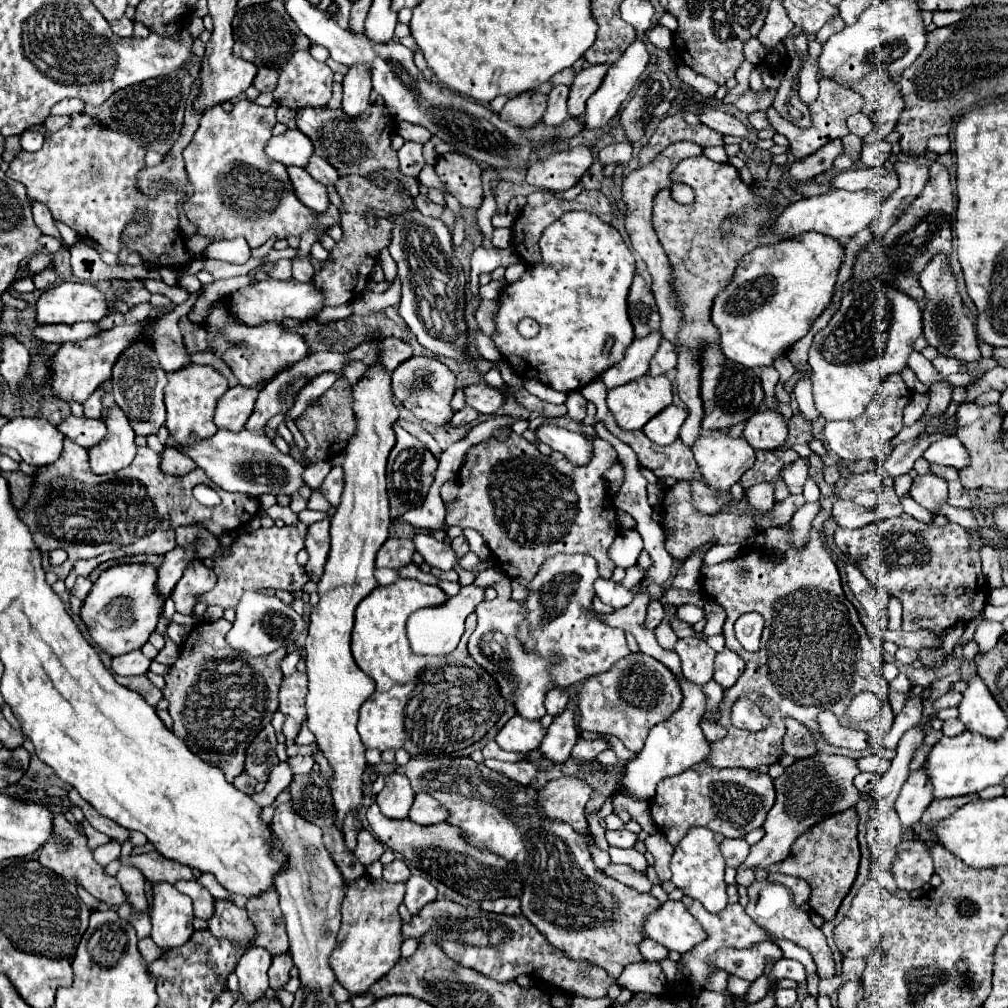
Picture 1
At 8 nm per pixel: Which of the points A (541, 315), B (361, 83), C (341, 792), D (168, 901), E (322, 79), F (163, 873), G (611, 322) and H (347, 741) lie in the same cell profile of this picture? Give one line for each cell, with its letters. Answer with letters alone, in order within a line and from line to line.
A G
B
C H
D
E
F

